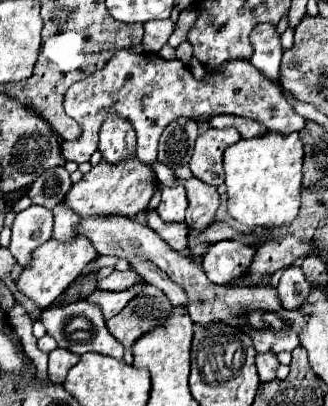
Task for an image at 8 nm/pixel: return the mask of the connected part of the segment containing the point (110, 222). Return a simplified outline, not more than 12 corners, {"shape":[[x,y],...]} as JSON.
{"shape":[[79,221],[99,255],[145,255],[187,293],[197,325],[227,323],[257,353],[293,351],[305,317],[275,287],[209,283],[147,225]]}

